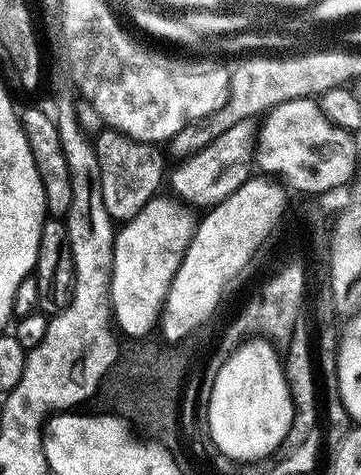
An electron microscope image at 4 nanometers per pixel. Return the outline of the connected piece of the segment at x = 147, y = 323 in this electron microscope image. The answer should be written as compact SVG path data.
M157 195L131 221L122 222L115 235L111 264L111 311L118 332L127 337L147 337L156 332L163 316L163 304L173 275L195 234L196 218L191 218L170 196Z

